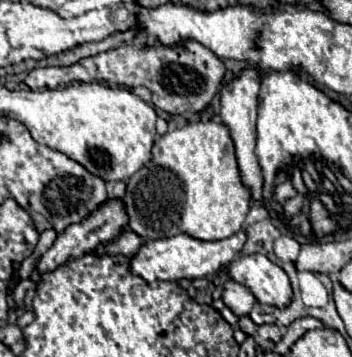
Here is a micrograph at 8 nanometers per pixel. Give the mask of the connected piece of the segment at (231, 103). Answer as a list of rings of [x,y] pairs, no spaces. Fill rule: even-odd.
[[[245,69],[237,79],[227,83],[221,91],[221,119],[229,127],[235,143],[235,157],[241,171],[243,185],[249,189],[253,201],[263,201],[263,173],[259,171],[259,159],[255,159],[255,121],[257,121],[257,93],[259,73],[257,69]]]

